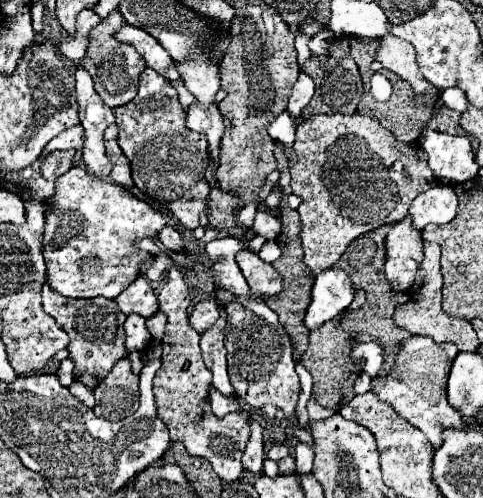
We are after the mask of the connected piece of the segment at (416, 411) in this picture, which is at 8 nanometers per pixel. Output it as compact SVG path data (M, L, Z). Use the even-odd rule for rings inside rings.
M410 337L402 343L402 351L396 355L392 373L388 377L372 379L372 389L378 393L378 397L390 403L398 415L416 425L434 447L440 445L440 431L444 427L462 425L460 413L446 401L448 371L458 353L458 347L452 343L436 343L430 337Z

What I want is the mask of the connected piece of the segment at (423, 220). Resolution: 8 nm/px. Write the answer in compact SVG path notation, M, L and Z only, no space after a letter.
M434 185L432 189L418 195L410 207L414 227L424 229L428 223L450 223L456 215L458 195L450 185Z

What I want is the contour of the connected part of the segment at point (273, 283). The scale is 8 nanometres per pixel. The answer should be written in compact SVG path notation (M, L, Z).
M240 251L236 255L236 263L238 263L242 275L246 277L252 293L278 295L284 289L284 281L280 279L278 271L270 263L264 263L256 253Z

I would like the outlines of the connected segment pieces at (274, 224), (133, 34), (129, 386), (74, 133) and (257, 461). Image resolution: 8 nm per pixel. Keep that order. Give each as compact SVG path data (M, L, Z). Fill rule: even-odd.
M256 213L256 221L254 221L254 233L264 237L266 241L272 241L280 235L280 217L274 217L274 215L268 215L268 213Z
M124 25L124 29L120 29L120 33L116 33L116 39L122 39L124 43L130 43L132 47L136 47L136 51L140 51L140 55L146 59L148 67L154 69L156 73L160 73L160 75L164 75L166 79L172 79L172 81L182 81L182 75L176 67L176 61L144 29Z
M122 357L108 377L94 389L96 415L104 419L122 419L138 409L138 381L140 377L132 371L130 359Z
M74 125L66 131L62 131L58 137L54 137L42 151L42 155L48 155L50 151L82 149L84 147L84 127L82 125Z
M248 419L250 425L250 439L242 455L242 465L250 473L262 473L262 463L264 463L264 427L256 419Z

